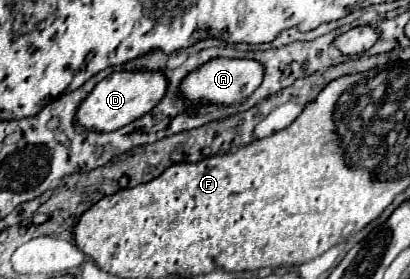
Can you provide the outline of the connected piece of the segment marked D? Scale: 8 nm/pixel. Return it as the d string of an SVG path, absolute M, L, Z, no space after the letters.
M116 71L108 75L104 81L100 81L92 89L92 93L80 103L80 109L76 111L76 125L100 133L116 131L132 123L136 117L148 113L154 105L160 103L164 93L166 93L166 79L160 71L138 71L138 73Z

